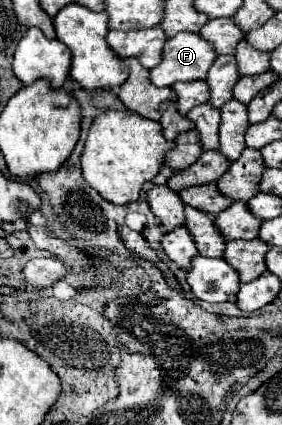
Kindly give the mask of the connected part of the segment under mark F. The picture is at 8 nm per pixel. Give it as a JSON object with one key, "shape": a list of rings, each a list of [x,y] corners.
{"shape":[[[180,32],[166,40],[160,64],[150,70],[150,82],[162,88],[176,82],[204,80],[212,60],[216,60],[216,54],[202,36]]]}

